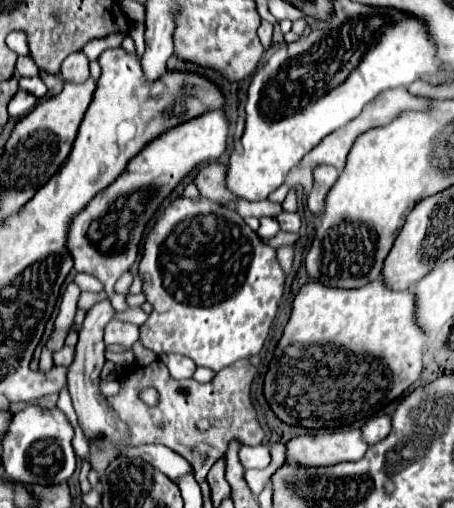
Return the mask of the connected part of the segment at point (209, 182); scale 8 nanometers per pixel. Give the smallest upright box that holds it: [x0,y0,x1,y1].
[194,162,236,204]

